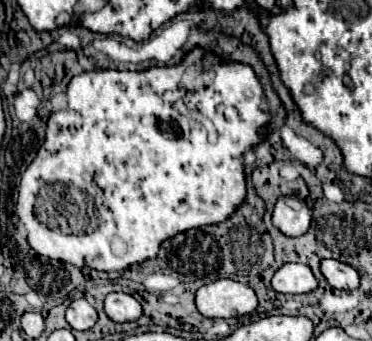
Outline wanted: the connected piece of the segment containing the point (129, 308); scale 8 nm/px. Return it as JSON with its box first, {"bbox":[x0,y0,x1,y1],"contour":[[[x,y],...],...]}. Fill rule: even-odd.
{"bbox":[105,292,143,322],"contour":[[[111,292],[105,296],[105,314],[115,322],[133,322],[143,314],[141,304],[125,292]]]}

